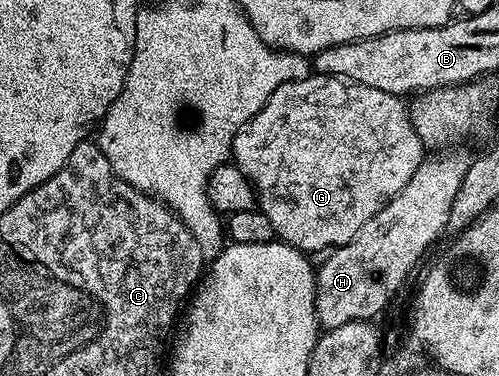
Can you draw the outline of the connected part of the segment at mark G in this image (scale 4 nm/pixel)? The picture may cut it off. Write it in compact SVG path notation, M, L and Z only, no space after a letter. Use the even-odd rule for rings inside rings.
M317 74L305 76L303 80L293 80L277 88L268 98L266 105L238 131L232 149L233 163L237 164L238 169L253 184L257 207L267 216L274 228L275 237L307 254L315 254L314 252L320 251L321 248L333 250L340 244L352 242L352 238L356 238L360 226L364 226L364 222L368 222L368 218L372 218L380 210L384 210L386 203L392 198L396 198L396 194L400 194L400 190L404 190L404 186L408 186L408 178L412 178L412 174L416 174L423 159L424 145L420 134L416 134L416 130L412 126L410 113L403 97L393 96L384 90L376 90L372 86L352 84L348 80L343 80L341 76L319 76Z

